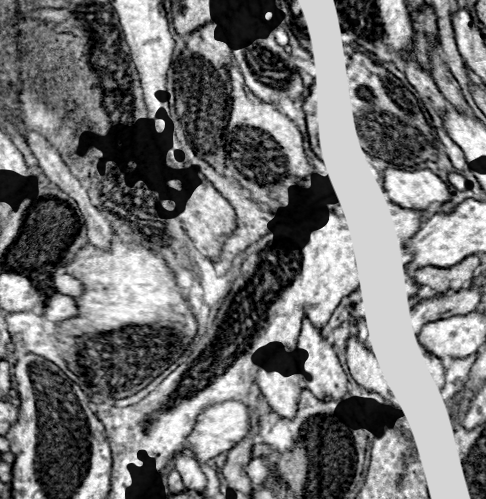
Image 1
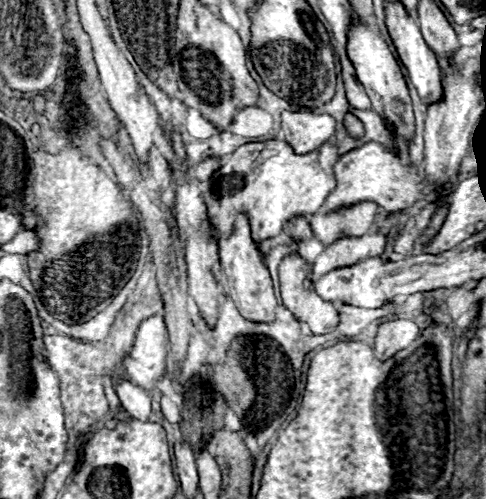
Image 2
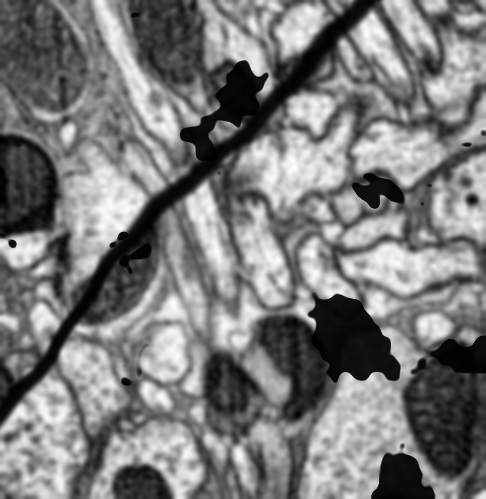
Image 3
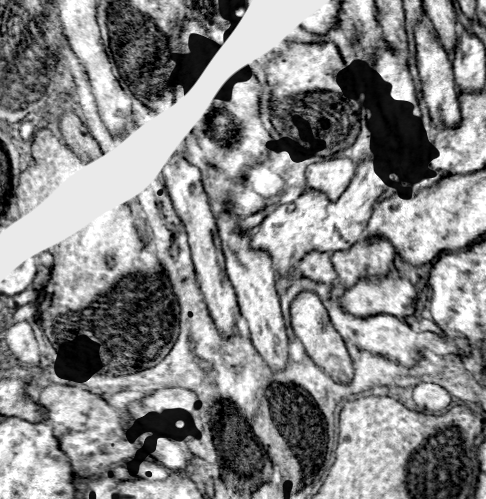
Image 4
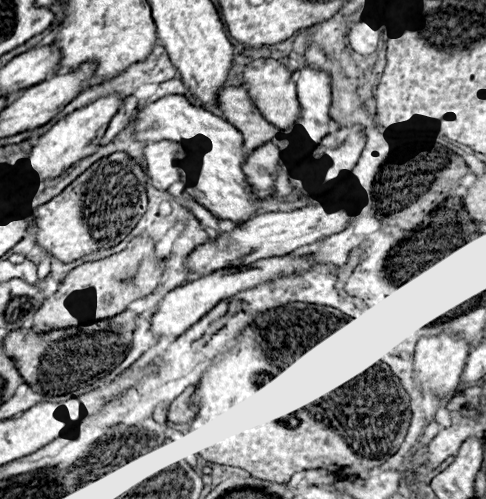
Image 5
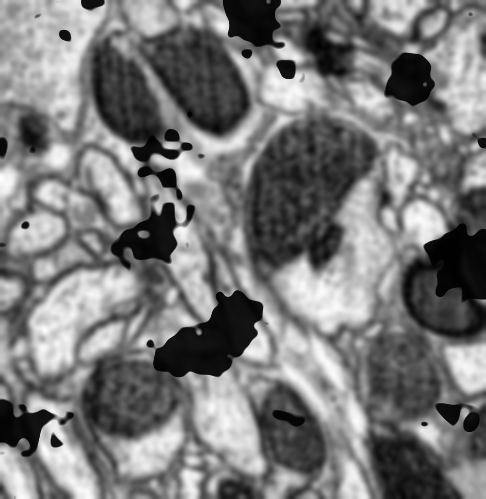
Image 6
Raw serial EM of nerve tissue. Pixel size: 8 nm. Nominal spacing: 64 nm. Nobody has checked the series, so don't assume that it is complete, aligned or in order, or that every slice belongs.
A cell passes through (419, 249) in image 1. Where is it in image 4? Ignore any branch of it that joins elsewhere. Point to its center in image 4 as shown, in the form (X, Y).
(456, 207)

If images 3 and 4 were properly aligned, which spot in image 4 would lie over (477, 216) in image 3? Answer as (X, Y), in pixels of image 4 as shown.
(481, 309)

